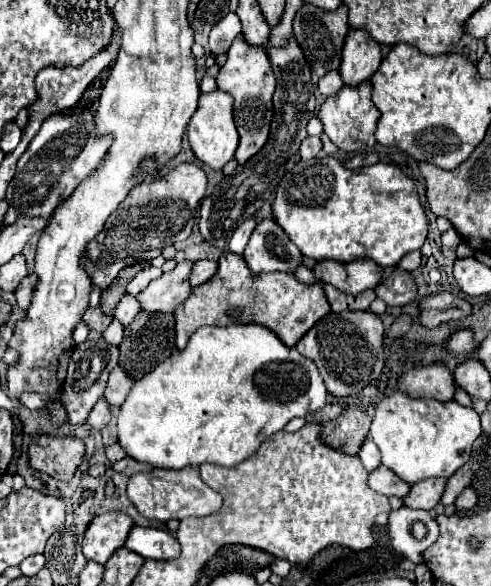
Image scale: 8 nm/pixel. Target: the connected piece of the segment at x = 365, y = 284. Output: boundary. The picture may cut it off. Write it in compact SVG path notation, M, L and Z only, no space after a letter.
M370 258L352 260L350 264L322 260L314 268L314 276L320 282L328 282L344 294L358 294L368 288L376 288L382 280L382 268L378 266L378 280L376 280L376 264Z

